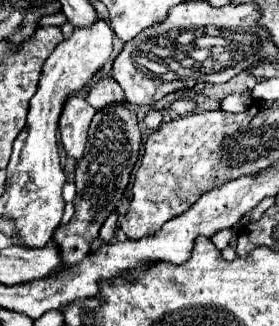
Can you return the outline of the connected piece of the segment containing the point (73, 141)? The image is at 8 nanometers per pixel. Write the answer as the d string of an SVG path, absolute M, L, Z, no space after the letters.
M71 96L63 108L63 114L59 120L61 142L65 146L65 152L75 160L79 160L85 152L87 128L93 116L95 116L95 110L81 96Z

